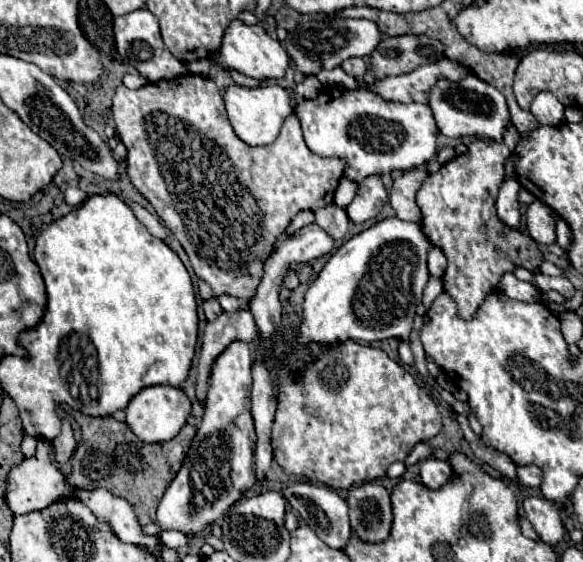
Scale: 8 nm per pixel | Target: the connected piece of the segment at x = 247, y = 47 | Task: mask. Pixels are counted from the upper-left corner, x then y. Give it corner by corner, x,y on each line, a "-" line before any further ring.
232,19
224,31
222,47
216,55
216,65
224,67
226,71
238,71
254,79
278,79
290,65
290,57
278,43
278,39
270,37
262,25
246,25
240,19

